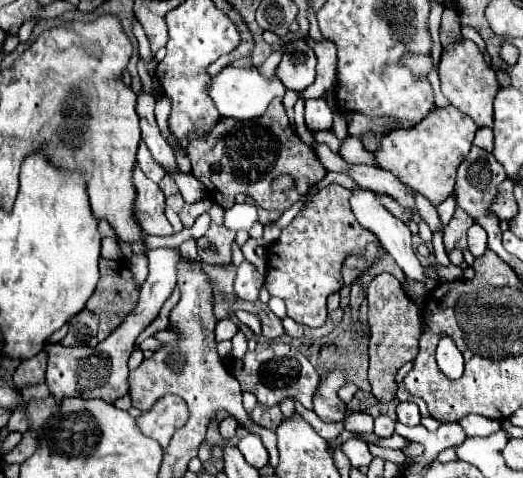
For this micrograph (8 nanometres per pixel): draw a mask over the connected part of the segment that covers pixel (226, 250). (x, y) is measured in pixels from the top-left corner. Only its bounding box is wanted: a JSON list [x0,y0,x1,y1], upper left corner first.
[197,203,235,265]

